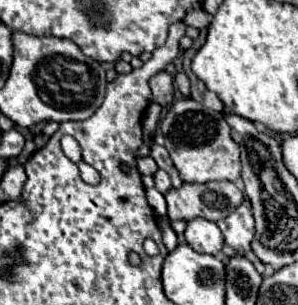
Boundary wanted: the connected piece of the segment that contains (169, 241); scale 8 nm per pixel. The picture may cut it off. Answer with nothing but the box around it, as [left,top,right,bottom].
[158,216,176,252]

